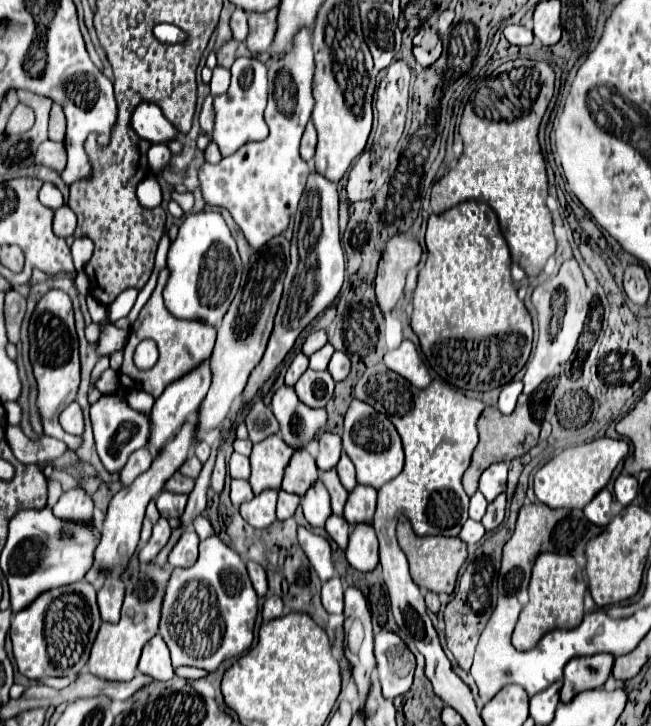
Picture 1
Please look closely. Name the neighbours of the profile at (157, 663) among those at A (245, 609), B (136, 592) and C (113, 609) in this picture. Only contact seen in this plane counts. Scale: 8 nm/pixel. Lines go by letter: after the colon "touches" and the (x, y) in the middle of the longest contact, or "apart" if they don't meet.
A: touches (168, 649)
B: touches (142, 649)
C: apart

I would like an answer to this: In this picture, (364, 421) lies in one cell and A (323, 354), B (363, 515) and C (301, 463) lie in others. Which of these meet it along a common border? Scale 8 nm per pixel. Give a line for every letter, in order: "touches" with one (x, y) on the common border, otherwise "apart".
A: apart
B: touches (367, 485)
C: apart

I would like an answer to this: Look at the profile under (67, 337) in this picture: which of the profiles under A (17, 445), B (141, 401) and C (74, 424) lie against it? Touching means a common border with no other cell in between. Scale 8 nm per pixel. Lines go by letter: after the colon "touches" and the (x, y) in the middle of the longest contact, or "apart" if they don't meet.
A: touches (59, 439)
B: apart
C: touches (61, 424)

